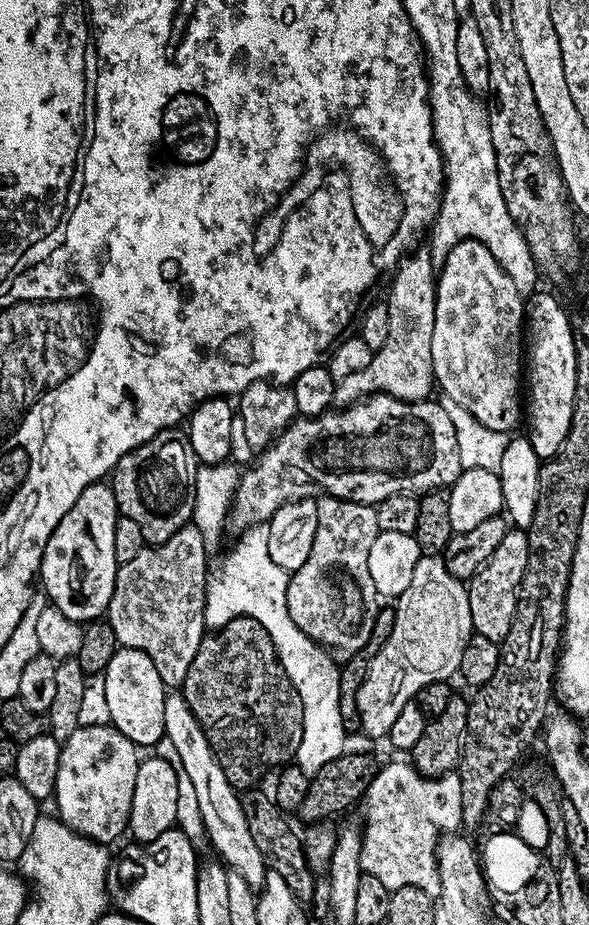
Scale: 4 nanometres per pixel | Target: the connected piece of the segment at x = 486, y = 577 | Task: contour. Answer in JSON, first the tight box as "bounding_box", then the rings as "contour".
{"bounding_box":[466,530,528,644],"contour":[[[509,530],[506,538],[498,542],[494,554],[485,562],[484,567],[467,581],[466,587],[470,598],[470,618],[472,631],[490,642],[499,644],[510,634],[510,622],[514,622],[516,613],[516,592],[520,589],[522,574],[526,574],[528,561],[528,533],[524,530]]]}

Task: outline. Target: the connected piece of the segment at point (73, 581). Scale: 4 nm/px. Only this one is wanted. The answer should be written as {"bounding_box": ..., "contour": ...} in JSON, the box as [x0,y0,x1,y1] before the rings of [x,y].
{"bounding_box":[38,482,118,622],"contour":[[[108,482],[91,484],[78,494],[78,502],[66,510],[62,522],[54,526],[54,534],[46,542],[38,573],[42,591],[48,595],[51,607],[62,610],[66,618],[81,622],[101,619],[107,613],[114,594],[116,569],[114,558],[114,526],[118,509]]]}

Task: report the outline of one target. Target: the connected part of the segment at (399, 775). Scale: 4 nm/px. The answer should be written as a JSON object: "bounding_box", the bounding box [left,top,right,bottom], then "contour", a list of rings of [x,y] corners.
{"bounding_box":[360,760,462,892],"contour":[[[396,760],[379,769],[366,793],[368,820],[377,824],[376,836],[365,835],[360,867],[365,873],[389,890],[402,886],[418,886],[423,892],[440,891],[438,845],[442,839],[440,828],[456,830],[461,827],[462,782],[456,772],[445,776],[425,778],[415,764]]]}

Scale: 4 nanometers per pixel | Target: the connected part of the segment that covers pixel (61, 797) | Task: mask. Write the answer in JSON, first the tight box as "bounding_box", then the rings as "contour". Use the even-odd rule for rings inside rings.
{"bounding_box":[54,724,141,846],"contour":[[[111,724],[76,728],[60,745],[54,793],[59,819],[78,834],[105,846],[125,835],[130,798],[134,798],[134,778],[138,778],[141,761],[136,752],[138,746]]]}

